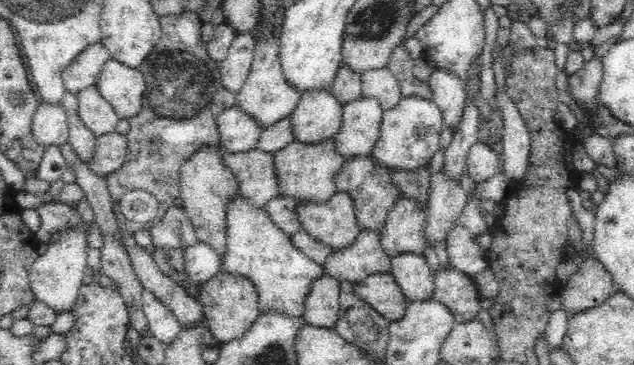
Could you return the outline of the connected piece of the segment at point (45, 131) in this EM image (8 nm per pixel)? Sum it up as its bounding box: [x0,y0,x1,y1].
[31,102,69,147]

